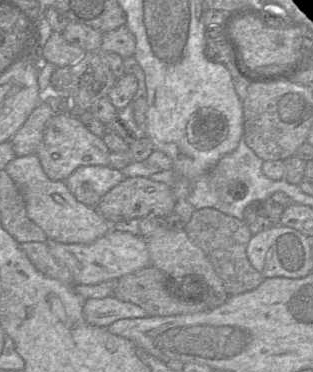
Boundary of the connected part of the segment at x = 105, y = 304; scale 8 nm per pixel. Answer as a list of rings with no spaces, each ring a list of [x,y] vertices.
[[[108,296],[87,299],[83,306],[83,316],[90,325],[107,328],[117,320],[145,318],[148,314],[138,305]]]

